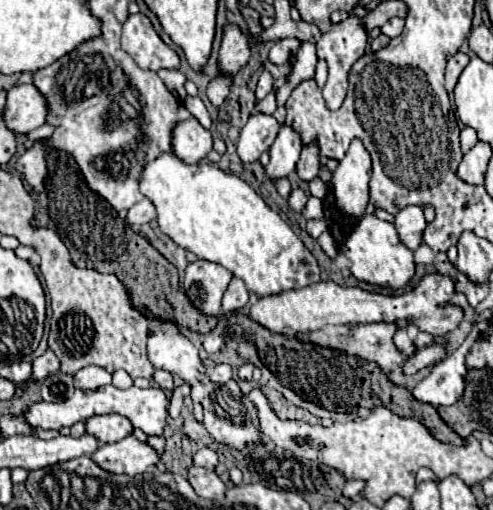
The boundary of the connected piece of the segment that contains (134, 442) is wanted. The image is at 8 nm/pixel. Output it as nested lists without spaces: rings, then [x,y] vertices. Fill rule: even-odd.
[[[127,435],[123,441],[101,445],[95,451],[93,461],[109,473],[135,477],[139,473],[145,473],[149,465],[157,465],[159,453],[155,453],[149,443],[139,441],[135,435]]]

